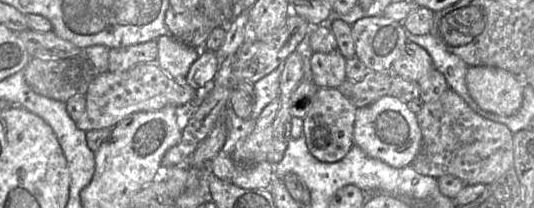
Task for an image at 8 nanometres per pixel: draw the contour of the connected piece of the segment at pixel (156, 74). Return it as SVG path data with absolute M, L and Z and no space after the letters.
M156 62L140 63L121 72L99 73L84 94L86 107L76 126L87 132L113 128L132 113L157 111L167 106L181 107L195 97L196 90L183 80L176 80L165 73Z

